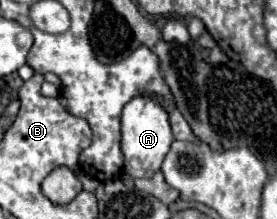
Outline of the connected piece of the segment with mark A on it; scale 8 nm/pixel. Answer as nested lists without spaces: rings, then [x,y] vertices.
[[[134,96],[122,110],[122,154],[124,154],[124,174],[128,178],[124,180],[132,180],[132,178],[146,178],[146,176],[152,176],[156,170],[160,170],[162,166],[162,160],[166,156],[166,152],[170,150],[170,144],[172,144],[174,136],[172,136],[172,128],[170,128],[170,116],[168,116],[168,110],[156,100],[156,98],[150,98],[150,96]]]

